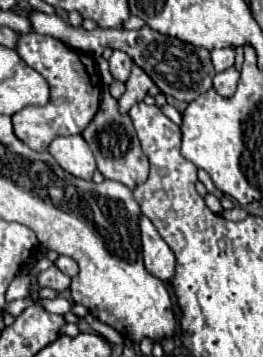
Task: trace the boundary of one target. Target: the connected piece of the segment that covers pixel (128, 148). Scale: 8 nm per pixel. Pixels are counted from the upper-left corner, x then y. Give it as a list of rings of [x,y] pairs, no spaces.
[[[108,90],[102,92],[100,110],[92,118],[92,122],[84,128],[82,138],[88,142],[94,158],[96,158],[98,170],[102,172],[102,176],[106,180],[122,182],[128,188],[134,188],[134,186],[142,184],[144,180],[148,180],[148,158],[142,152],[142,146],[140,146],[140,140],[132,126],[132,120],[128,114],[122,114],[118,110],[118,100],[114,100]]]

